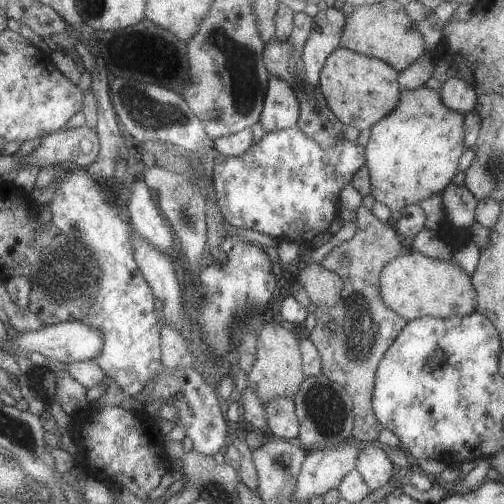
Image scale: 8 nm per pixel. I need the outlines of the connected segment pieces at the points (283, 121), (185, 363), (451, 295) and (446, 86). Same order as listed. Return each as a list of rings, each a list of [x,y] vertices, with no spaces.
[[[269,76],[259,123],[265,132],[293,128],[298,120],[299,104],[291,86],[277,76]]]
[[[163,325],[159,338],[160,362],[168,370],[175,367],[190,368],[191,356],[187,351],[187,344],[181,335],[171,326]]]
[[[409,251],[387,262],[378,277],[381,300],[391,312],[401,316],[406,322],[421,317],[439,318],[447,320],[453,316],[469,316],[475,311],[476,294],[469,276],[452,260],[428,258],[416,251]]]
[[[449,78],[438,90],[441,103],[453,112],[465,116],[474,110],[477,94],[459,79]]]

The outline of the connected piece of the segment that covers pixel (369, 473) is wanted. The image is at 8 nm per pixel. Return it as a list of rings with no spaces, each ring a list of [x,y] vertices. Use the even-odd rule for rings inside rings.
[[[373,442],[373,445],[359,449],[355,462],[355,469],[370,492],[387,484],[396,472],[387,454],[381,448],[375,448],[375,444]]]

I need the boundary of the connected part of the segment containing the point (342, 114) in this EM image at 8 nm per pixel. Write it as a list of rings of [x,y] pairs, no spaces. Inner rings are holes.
[[[337,47],[327,56],[321,68],[318,91],[323,94],[327,107],[343,125],[370,129],[375,122],[395,110],[400,98],[398,72],[381,60]]]

